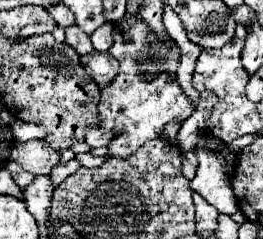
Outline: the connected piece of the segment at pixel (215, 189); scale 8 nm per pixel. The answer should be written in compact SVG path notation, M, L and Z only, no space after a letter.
M194 147L192 151L196 153L199 164L196 177L190 181L190 187L202 193L204 197L210 197L208 201L219 213L228 213L228 215L236 213L238 203L232 193L228 175L226 177L226 157L222 156L222 153L216 153L204 147Z

